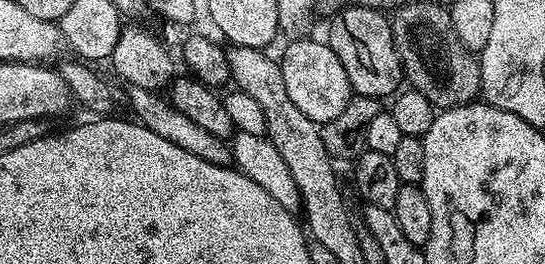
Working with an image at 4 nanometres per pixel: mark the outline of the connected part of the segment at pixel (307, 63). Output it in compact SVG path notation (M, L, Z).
M324 40L291 42L279 56L279 64L287 95L291 95L295 107L299 107L299 111L303 111L303 115L319 127L335 119L335 115L340 115L343 107L347 107L349 98L354 96L347 71L343 71L343 63L339 63L339 55L335 55Z

